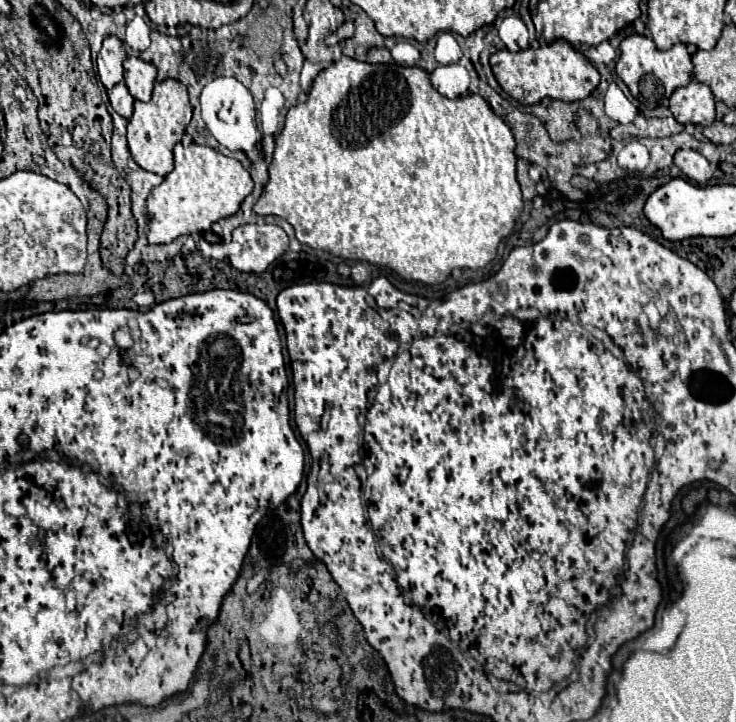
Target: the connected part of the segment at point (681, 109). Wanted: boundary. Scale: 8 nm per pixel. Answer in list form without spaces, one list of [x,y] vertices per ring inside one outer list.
[[[692,79],[686,87],[680,87],[670,97],[670,111],[682,125],[710,125],[716,117],[714,95],[708,85]]]

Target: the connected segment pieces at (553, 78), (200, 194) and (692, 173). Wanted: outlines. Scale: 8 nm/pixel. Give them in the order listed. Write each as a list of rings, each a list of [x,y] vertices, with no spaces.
[[[554,41],[544,47],[530,47],[516,53],[502,49],[490,57],[490,65],[500,87],[522,105],[540,103],[544,97],[568,103],[582,101],[598,87],[600,81],[600,73],[594,69],[594,65],[568,41]]]
[[[196,143],[174,147],[174,171],[152,189],[148,197],[148,243],[170,243],[180,235],[192,235],[194,231],[204,233],[212,223],[234,215],[246,195],[252,193],[252,177],[240,165],[240,161],[226,157],[212,147]]]
[[[680,149],[676,155],[674,155],[674,165],[694,183],[698,185],[706,185],[708,179],[712,177],[714,169],[712,165],[706,161],[704,155],[700,155],[698,151],[694,149]]]

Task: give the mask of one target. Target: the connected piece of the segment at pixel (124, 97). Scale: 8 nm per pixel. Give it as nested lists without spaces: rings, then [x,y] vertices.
[[[118,83],[114,85],[114,89],[108,91],[108,99],[114,107],[114,111],[126,119],[132,117],[132,103],[134,103],[134,97],[128,93],[128,87],[124,83]]]

